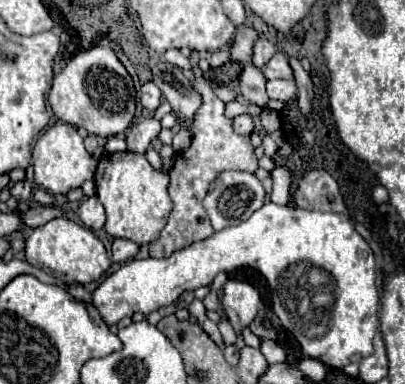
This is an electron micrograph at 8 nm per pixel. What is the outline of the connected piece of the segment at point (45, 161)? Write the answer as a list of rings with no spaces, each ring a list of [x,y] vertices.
[[[56,122],[38,138],[32,152],[32,166],[34,166],[34,182],[40,188],[48,190],[50,194],[60,196],[68,194],[72,188],[82,186],[86,180],[92,180],[98,162],[86,152],[82,138],[72,124]]]

